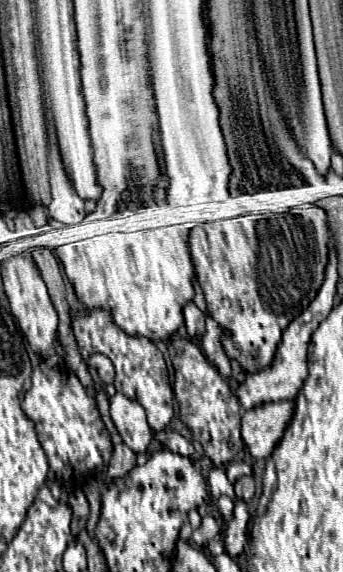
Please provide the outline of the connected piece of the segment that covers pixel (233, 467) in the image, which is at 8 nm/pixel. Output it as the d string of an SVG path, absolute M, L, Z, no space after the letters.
M244 461L232 462L226 469L226 474L229 481L234 484L241 476L253 475L253 468Z

